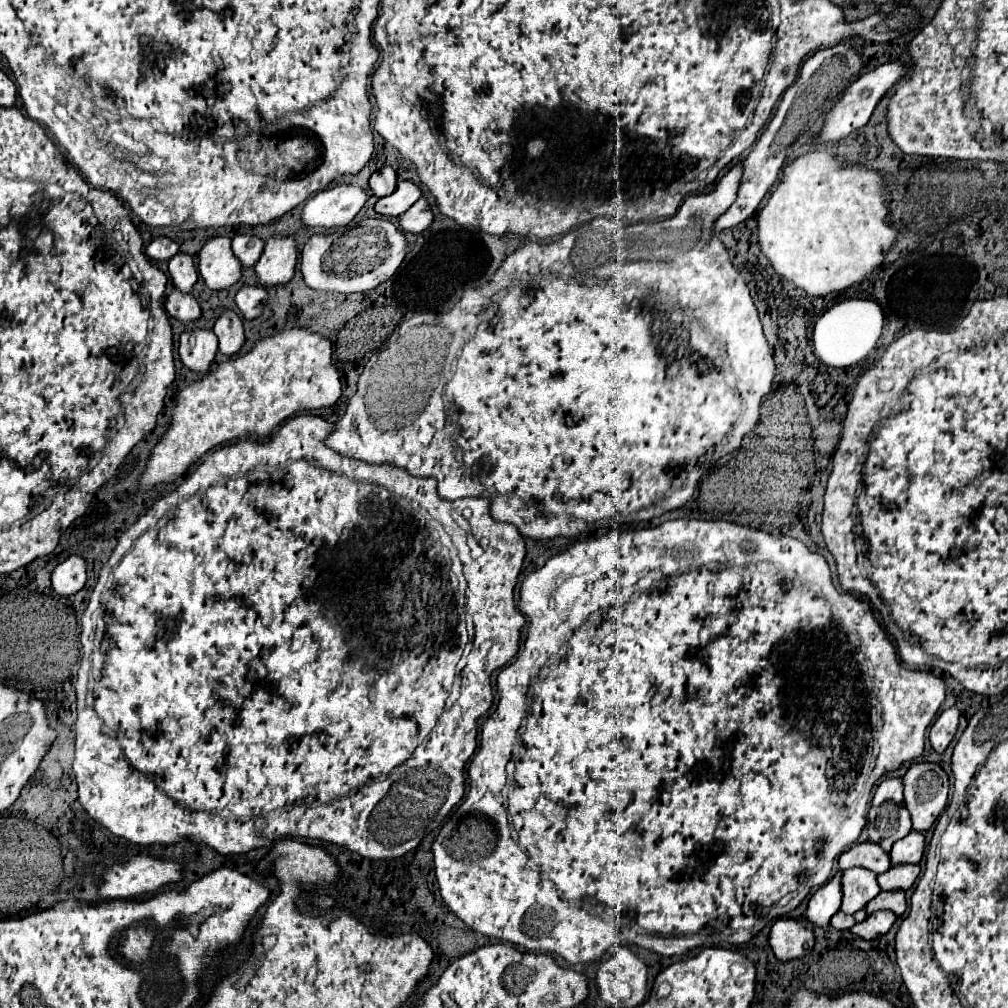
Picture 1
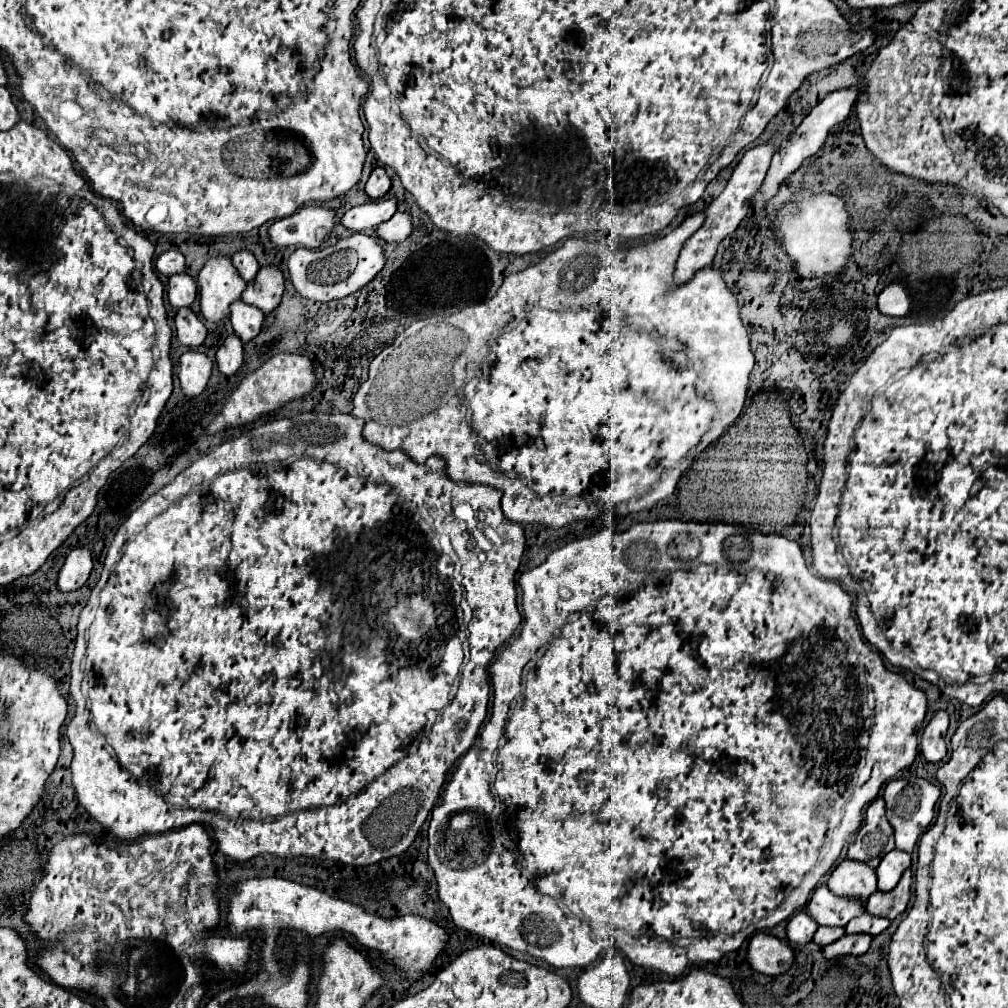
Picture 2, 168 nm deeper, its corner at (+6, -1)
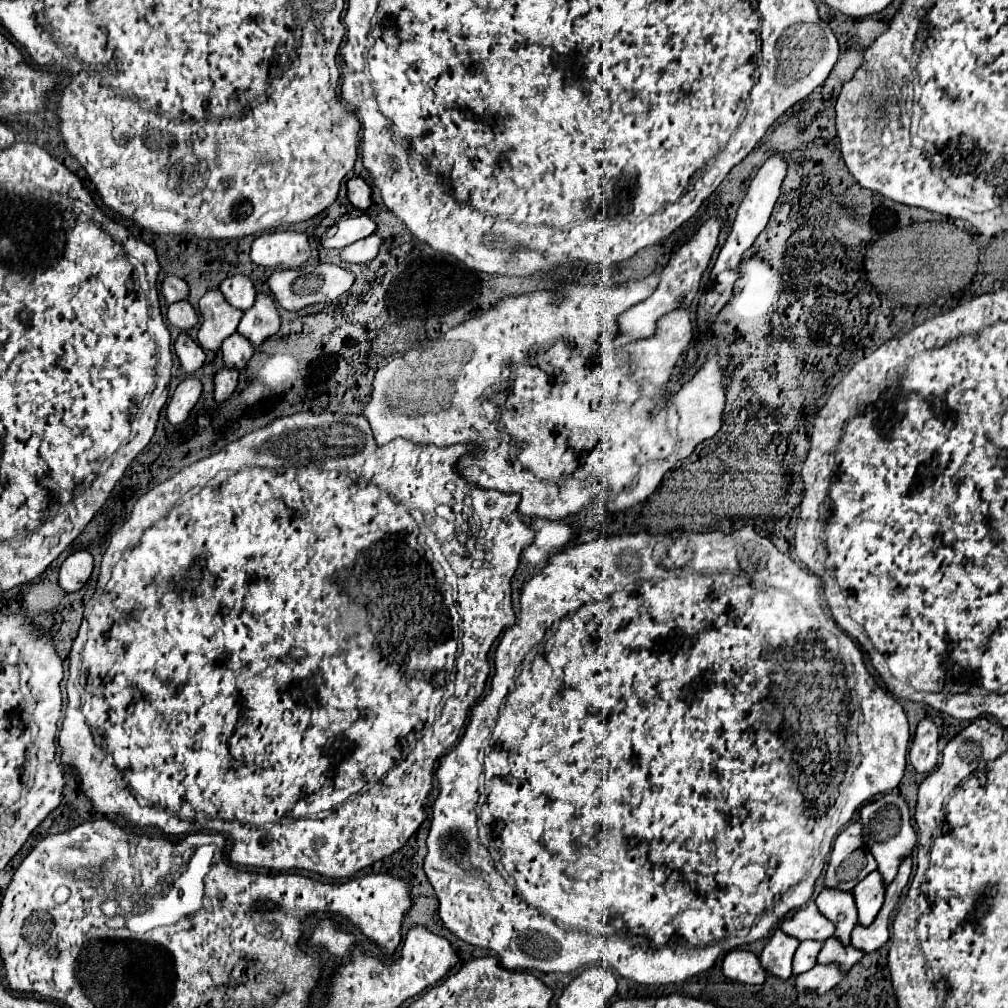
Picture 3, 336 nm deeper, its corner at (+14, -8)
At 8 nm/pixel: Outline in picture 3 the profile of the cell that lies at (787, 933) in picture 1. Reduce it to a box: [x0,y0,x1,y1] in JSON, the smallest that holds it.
[721,949,767,985]

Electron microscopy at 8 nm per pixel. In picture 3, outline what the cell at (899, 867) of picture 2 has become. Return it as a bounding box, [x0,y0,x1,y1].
[853,871,885,927]

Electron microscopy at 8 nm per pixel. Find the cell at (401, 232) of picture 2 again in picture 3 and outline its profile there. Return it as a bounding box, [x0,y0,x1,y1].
[341,235,381,265]

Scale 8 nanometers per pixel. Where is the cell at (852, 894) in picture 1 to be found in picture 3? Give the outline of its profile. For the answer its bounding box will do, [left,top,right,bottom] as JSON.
[779,901,833,941]

